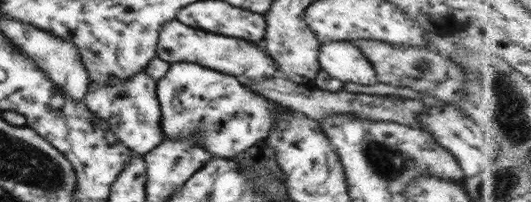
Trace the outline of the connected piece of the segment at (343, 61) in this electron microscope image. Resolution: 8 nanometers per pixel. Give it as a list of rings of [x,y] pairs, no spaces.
[[[350,41],[328,42],[319,47],[319,66],[342,83],[378,84],[378,76],[368,58]]]

